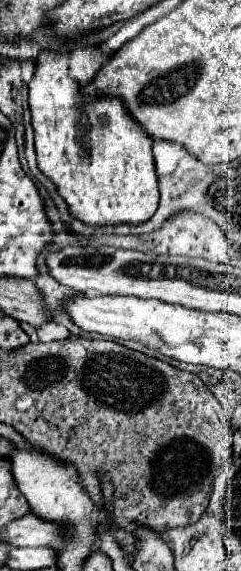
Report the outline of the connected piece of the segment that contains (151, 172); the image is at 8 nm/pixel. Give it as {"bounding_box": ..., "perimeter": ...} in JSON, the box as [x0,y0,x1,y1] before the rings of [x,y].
{"bounding_box":[28,46,158,226],"perimeter":[[[100,46],[74,48],[70,52],[42,50],[36,60],[34,76],[28,82],[28,104],[32,112],[38,168],[58,186],[58,192],[68,202],[70,212],[92,226],[118,222],[138,224],[148,220],[158,206],[158,176],[152,156],[152,138],[144,126],[130,116],[122,98],[88,96],[80,92],[94,80],[94,76],[104,64],[110,62],[112,56],[114,52],[104,52]]]}

